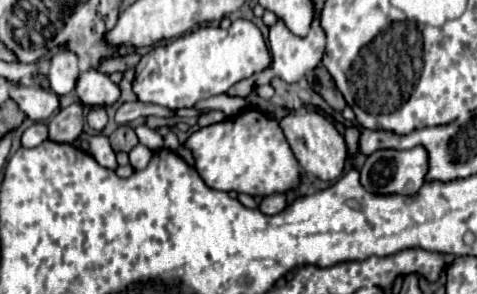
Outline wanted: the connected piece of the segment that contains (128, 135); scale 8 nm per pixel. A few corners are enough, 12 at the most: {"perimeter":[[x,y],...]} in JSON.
{"perimeter":[[119,128],[109,136],[115,152],[129,152],[139,144],[133,128]]}

